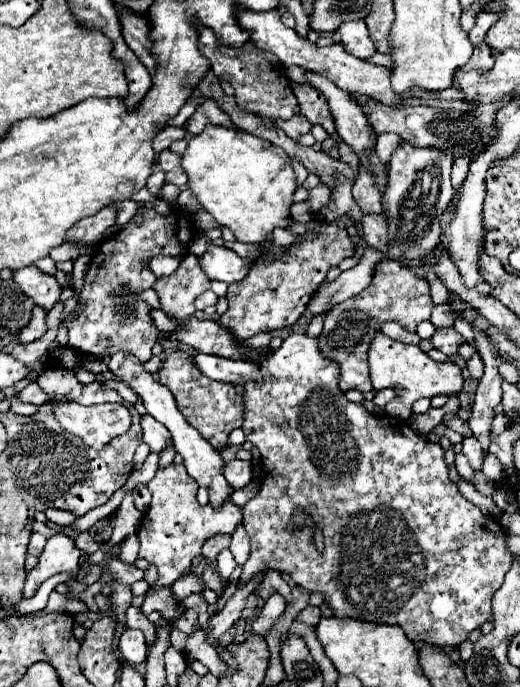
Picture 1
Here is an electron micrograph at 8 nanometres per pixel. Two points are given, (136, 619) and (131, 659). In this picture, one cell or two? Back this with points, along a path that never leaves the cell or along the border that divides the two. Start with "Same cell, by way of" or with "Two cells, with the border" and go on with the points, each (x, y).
Two cells, with the border (127, 628), (140, 629), (140, 631), (144, 633), (145, 640), (147, 641), (147, 644), (149, 646)

